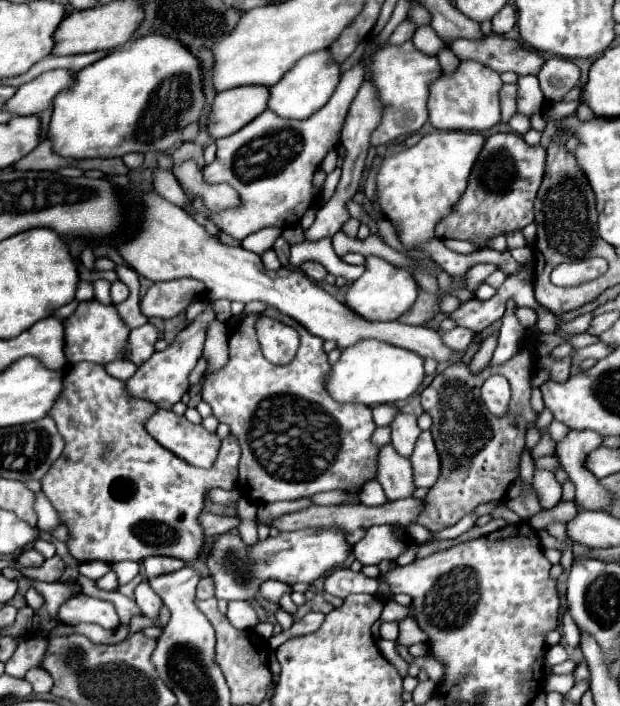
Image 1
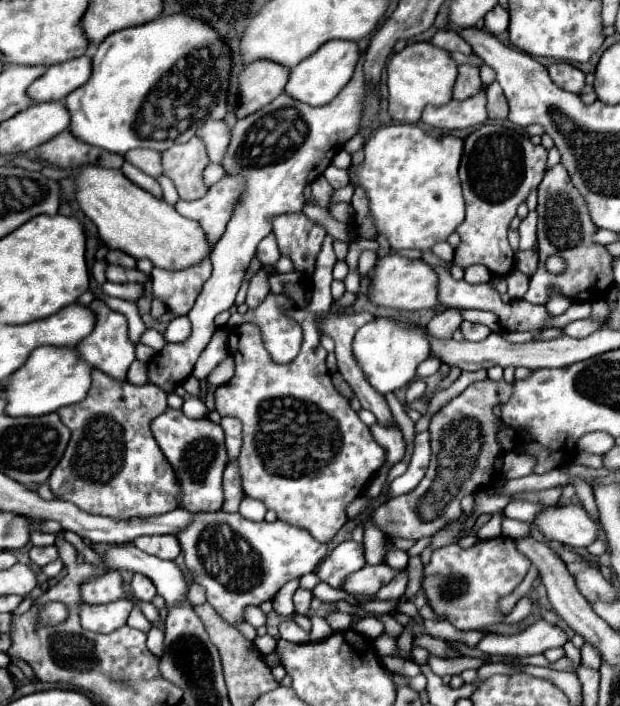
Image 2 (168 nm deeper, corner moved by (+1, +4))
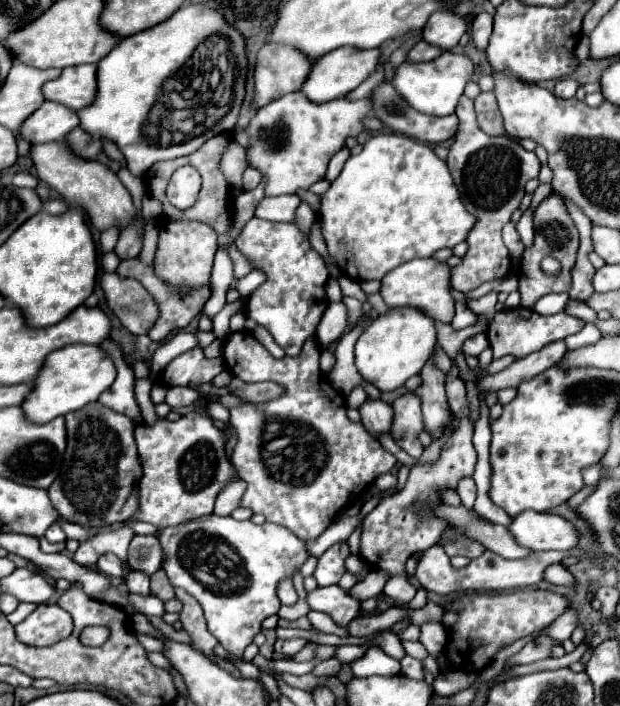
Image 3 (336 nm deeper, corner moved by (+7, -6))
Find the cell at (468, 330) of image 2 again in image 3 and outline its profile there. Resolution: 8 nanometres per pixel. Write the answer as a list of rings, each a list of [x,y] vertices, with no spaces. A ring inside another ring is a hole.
[[[475,334],[475,336],[471,336],[471,338],[465,340],[465,344],[463,344],[463,354],[477,356],[477,354],[481,354],[487,346],[489,346],[487,336],[485,336],[485,334]]]

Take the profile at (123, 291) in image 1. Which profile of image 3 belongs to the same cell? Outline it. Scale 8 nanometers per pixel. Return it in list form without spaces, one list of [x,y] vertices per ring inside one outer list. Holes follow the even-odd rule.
[[[103,274],[101,288],[107,306],[131,334],[147,334],[151,330],[157,320],[157,306],[137,280],[117,278],[117,274]]]

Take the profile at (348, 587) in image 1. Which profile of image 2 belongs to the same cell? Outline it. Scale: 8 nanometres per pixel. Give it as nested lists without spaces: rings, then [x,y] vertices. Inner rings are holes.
[[[353,540],[341,542],[333,552],[317,566],[317,576],[333,588],[339,588],[351,572],[357,572],[365,566],[363,558],[363,544]]]

